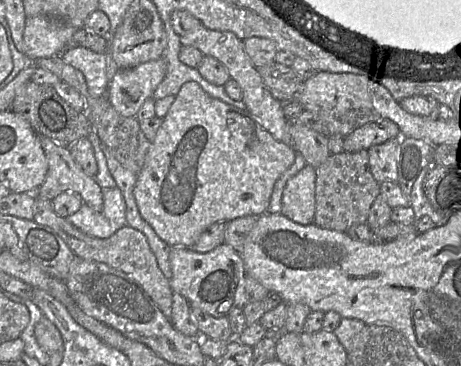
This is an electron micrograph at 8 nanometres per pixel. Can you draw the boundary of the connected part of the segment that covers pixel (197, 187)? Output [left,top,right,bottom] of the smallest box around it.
[134,82,296,247]

